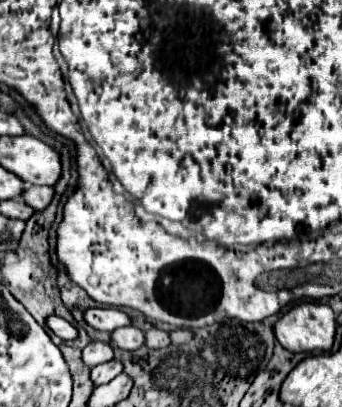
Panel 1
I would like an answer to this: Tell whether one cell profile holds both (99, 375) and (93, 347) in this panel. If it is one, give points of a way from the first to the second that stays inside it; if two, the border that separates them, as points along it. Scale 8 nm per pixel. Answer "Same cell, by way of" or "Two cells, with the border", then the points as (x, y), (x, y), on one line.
Two cells, with the border (91, 369), (94, 366), (99, 366), (100, 364), (104, 364), (104, 362), (109, 362), (113, 359)

